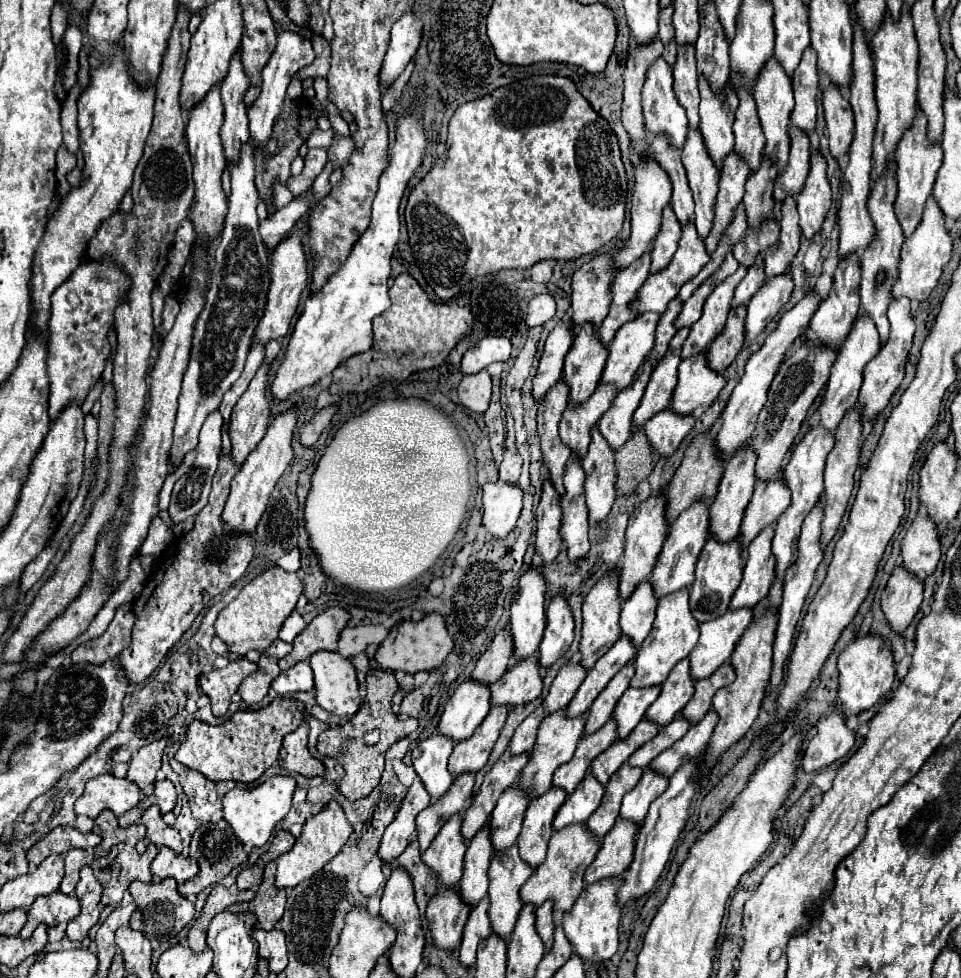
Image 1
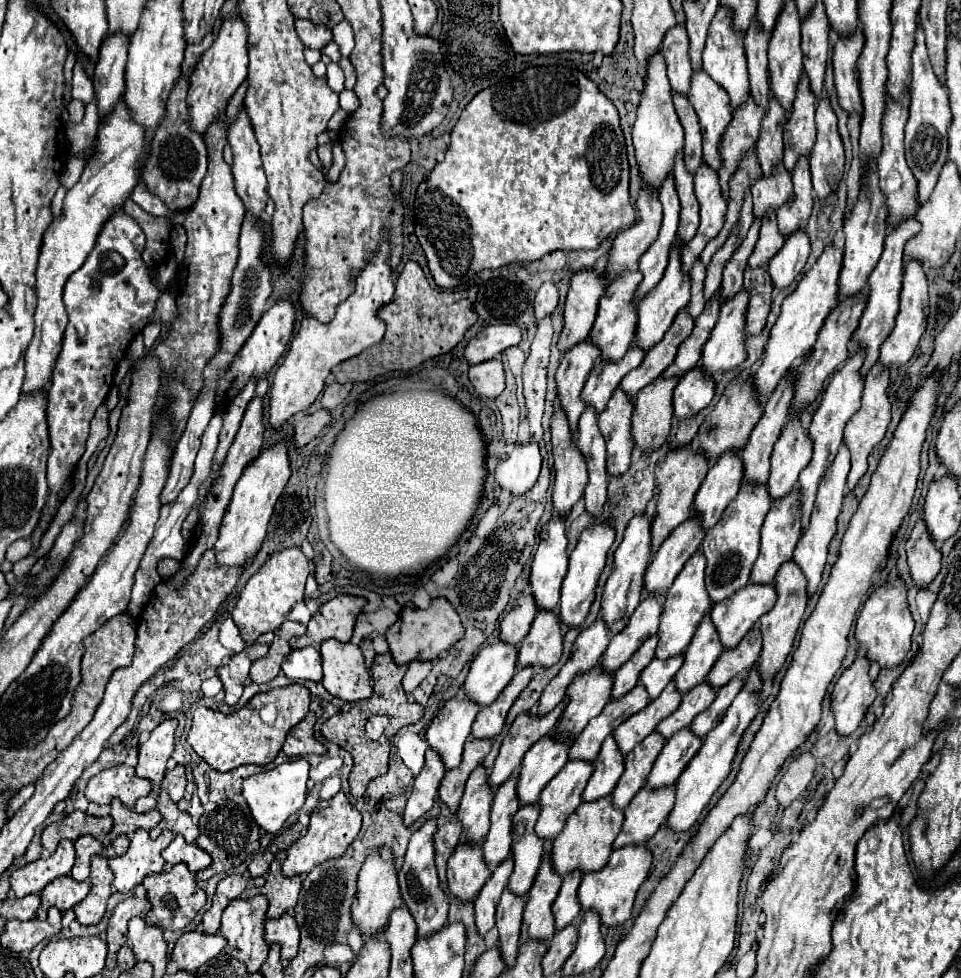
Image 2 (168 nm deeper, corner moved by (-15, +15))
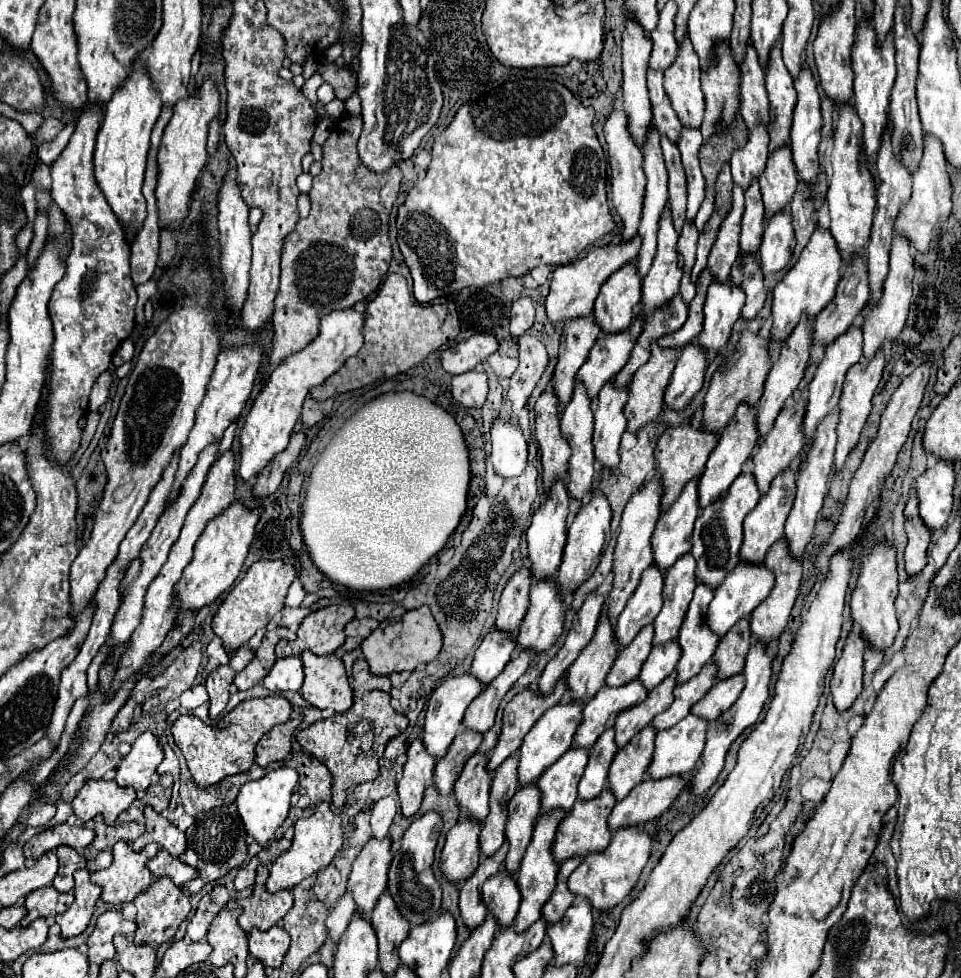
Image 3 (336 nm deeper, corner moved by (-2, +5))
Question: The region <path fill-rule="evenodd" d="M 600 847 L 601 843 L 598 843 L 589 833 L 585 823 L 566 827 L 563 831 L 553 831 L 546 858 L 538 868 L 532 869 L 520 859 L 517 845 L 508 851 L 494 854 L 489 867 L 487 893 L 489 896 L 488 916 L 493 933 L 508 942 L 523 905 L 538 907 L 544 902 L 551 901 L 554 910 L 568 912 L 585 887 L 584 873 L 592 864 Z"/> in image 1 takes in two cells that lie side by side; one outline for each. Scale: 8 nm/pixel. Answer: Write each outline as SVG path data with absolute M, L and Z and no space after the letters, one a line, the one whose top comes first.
M586 823L566 827L563 831L553 831L543 864L535 868L535 872L520 889L519 895L522 905L538 907L544 902L551 901L554 910L568 912L585 887L584 873L592 864L600 847L601 843L598 843L595 837L589 833Z
M514 845L508 851L500 851L499 854L494 854L491 858L487 893L487 896L489 896L488 916L493 933L507 942L516 927L518 915L520 915L523 906L522 901L520 901L520 889L526 884L533 872L535 872L535 869L532 869L531 866L520 859L517 845Z

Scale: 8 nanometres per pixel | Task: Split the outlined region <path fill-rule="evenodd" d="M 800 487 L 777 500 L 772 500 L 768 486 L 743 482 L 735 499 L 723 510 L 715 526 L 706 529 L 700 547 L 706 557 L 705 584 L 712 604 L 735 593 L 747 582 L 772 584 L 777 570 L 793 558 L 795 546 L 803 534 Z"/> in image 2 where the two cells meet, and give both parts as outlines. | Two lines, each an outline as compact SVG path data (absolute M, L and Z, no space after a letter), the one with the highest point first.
M743 482L735 499L723 510L719 521L706 529L700 551L706 557L705 584L712 604L727 599L750 582L760 548L761 526L771 505L772 498L766 484Z
M795 486L786 496L772 500L771 508L765 515L763 526L761 526L760 548L757 560L755 560L752 567L750 583L772 584L781 565L793 558L795 546L801 534L803 534L801 497L800 487Z

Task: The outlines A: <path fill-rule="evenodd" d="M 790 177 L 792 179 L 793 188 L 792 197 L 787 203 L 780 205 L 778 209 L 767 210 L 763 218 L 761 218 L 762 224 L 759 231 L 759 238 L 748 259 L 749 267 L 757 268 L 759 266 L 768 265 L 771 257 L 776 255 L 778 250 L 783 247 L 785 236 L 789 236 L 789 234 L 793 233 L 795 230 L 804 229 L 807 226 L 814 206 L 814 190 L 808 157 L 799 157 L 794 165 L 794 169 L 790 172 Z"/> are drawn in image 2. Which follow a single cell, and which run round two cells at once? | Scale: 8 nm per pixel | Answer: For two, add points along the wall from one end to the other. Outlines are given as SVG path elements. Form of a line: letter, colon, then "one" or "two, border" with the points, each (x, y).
A: two, border (776, 210), (775, 219), (777, 227), (784, 236)

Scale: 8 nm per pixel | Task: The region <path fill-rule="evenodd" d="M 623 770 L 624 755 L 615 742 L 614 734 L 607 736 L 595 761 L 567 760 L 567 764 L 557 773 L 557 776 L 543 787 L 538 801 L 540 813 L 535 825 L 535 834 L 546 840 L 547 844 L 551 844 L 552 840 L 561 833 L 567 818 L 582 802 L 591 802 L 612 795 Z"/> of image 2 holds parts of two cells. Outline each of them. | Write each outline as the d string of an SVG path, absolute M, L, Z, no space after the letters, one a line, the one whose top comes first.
M614 734L607 736L592 765L594 770L584 789L582 802L591 802L612 795L621 778L624 755L615 742Z
M578 759L567 760L567 764L557 773L557 776L543 787L538 801L540 813L535 825L535 834L546 840L547 844L551 844L552 840L561 833L567 818L581 805L584 789L593 770L592 762Z

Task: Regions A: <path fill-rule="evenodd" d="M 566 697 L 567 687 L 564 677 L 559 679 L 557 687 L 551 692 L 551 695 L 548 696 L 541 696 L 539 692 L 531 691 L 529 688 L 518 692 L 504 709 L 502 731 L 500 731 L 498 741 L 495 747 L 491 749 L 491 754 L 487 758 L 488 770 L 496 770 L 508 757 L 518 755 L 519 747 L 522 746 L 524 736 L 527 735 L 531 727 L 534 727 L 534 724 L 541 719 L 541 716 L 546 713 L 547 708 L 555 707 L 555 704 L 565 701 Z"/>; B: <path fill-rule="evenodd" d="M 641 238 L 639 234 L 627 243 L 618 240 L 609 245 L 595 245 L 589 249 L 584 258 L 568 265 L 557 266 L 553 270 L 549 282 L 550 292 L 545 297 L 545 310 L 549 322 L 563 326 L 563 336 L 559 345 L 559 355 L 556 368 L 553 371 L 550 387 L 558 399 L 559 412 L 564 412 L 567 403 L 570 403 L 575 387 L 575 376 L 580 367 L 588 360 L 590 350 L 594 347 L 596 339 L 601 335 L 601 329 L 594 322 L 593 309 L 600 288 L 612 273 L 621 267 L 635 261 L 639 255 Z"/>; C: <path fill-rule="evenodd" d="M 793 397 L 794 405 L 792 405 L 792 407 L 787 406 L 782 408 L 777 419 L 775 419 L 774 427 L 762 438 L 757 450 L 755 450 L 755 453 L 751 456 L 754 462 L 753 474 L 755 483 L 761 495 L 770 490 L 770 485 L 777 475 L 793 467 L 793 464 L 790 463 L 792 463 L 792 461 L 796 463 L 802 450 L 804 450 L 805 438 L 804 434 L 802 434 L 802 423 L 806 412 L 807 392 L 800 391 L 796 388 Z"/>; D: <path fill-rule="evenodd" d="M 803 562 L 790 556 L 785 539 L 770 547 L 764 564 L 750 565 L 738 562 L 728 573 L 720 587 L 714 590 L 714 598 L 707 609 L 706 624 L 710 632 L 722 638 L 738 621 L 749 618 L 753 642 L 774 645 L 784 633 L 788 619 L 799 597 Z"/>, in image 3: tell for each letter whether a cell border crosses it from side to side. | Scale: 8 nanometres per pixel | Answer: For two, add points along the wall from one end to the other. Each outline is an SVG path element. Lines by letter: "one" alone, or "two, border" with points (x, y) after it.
A: one
B: two, border (592, 315), (573, 318), (561, 324)
C: one
D: two, border (762, 564), (773, 574), (774, 584), (769, 594), (752, 612), (750, 617)

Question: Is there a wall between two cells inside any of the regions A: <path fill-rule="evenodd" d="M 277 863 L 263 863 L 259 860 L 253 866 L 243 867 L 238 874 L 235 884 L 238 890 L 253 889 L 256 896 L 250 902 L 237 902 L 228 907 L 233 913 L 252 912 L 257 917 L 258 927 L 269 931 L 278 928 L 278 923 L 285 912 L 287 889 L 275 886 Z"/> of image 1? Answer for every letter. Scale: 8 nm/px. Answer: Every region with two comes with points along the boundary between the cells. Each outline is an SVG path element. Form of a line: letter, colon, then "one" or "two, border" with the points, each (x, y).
A: two, border (265, 863), (262, 878), (256, 891)

